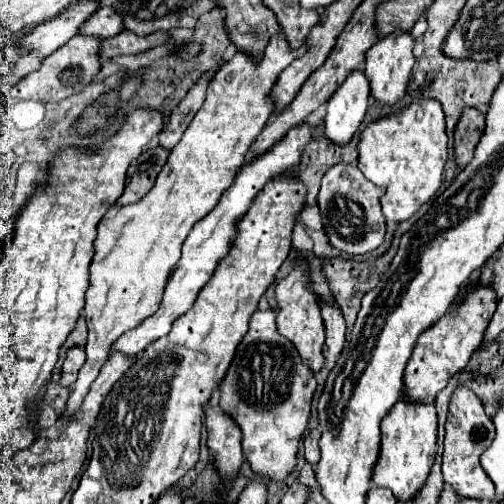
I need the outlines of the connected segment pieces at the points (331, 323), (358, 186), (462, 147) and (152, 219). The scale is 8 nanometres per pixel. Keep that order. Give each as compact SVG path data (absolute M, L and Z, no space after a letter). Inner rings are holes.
M327 303L321 305L321 313L327 327L327 341L323 347L323 355L327 363L335 363L345 347L345 319L337 307L331 307Z
M333 165L325 173L317 203L323 215L323 229L335 249L349 255L363 255L375 251L383 243L385 217L379 205L381 195L383 189L367 181L355 165Z
M465 107L455 127L455 155L457 165L461 169L465 169L471 163L475 147L483 135L483 127L485 127L485 115L475 107Z
M275 35L269 41L259 65L253 63L249 55L235 53L235 57L215 73L207 87L203 107L189 123L183 139L171 149L153 189L137 203L121 207L115 217L103 219L97 225L97 239L93 243L95 255L89 265L89 287L85 293L85 319L89 327L89 339L85 345L87 361L73 383L75 387L61 413L63 421L79 411L89 385L97 379L113 343L125 331L137 327L157 311L167 279L179 261L183 241L191 227L203 219L203 215L213 211L223 191L235 181L253 141L271 117L271 99L267 97L275 79L303 53L305 45L291 51L283 35Z

